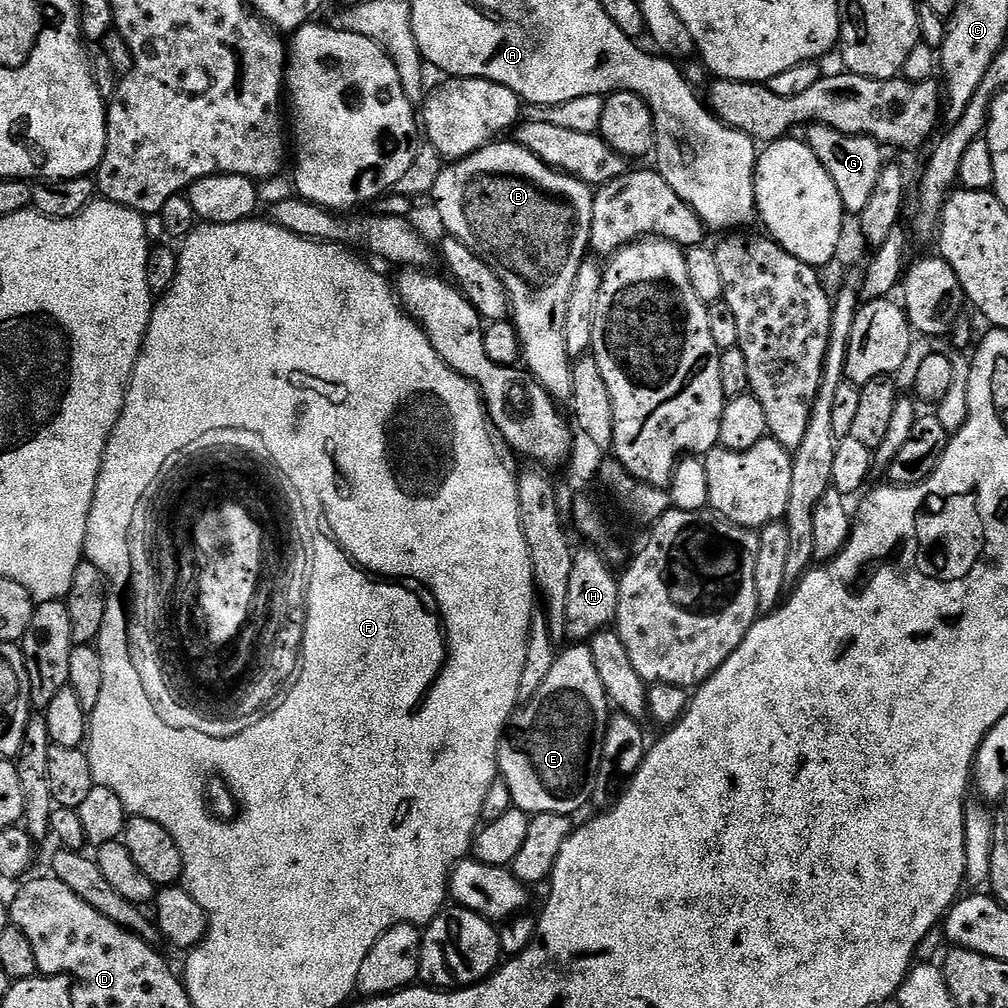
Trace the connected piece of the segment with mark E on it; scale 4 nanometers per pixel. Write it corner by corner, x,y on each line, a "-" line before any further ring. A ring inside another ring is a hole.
576,642
557,655
550,674
531,701
525,703
513,715
506,735
500,741
498,772
509,787
512,802
521,812
535,814
562,814
571,817
572,812
592,804
592,791
600,769
602,746
606,738
606,726
610,719
608,695
598,678
594,658
587,643

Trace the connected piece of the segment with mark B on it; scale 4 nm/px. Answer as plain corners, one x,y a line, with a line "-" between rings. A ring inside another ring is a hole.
491,142
477,152
469,154
460,160
449,163
448,168
444,168
436,176
436,181
432,184
432,200
436,203
436,212
440,215
440,220
444,223
444,232
450,236
456,236
470,250
474,250
476,256
481,256
484,261
498,274
502,286
508,295
510,305
510,319
513,326
518,330
522,351
522,364
527,371
531,372
534,379
545,390
552,395
552,399
557,402
568,402
572,399
572,364
568,358
566,350
566,306
570,306
570,290
574,290
574,278
578,278
578,270
582,262
589,255
592,243
592,198
593,189
580,181
576,176
568,176
564,172
559,172
546,162
539,160
530,150
526,150
515,142
509,144
498,144

